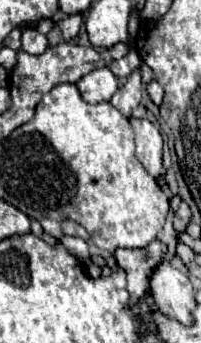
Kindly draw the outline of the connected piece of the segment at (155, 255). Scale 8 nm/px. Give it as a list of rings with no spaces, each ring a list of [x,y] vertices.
[[[156,239],[144,249],[116,249],[114,257],[118,267],[122,267],[128,275],[128,291],[130,299],[136,301],[144,293],[148,293],[148,277],[152,269],[162,261],[166,247]]]

